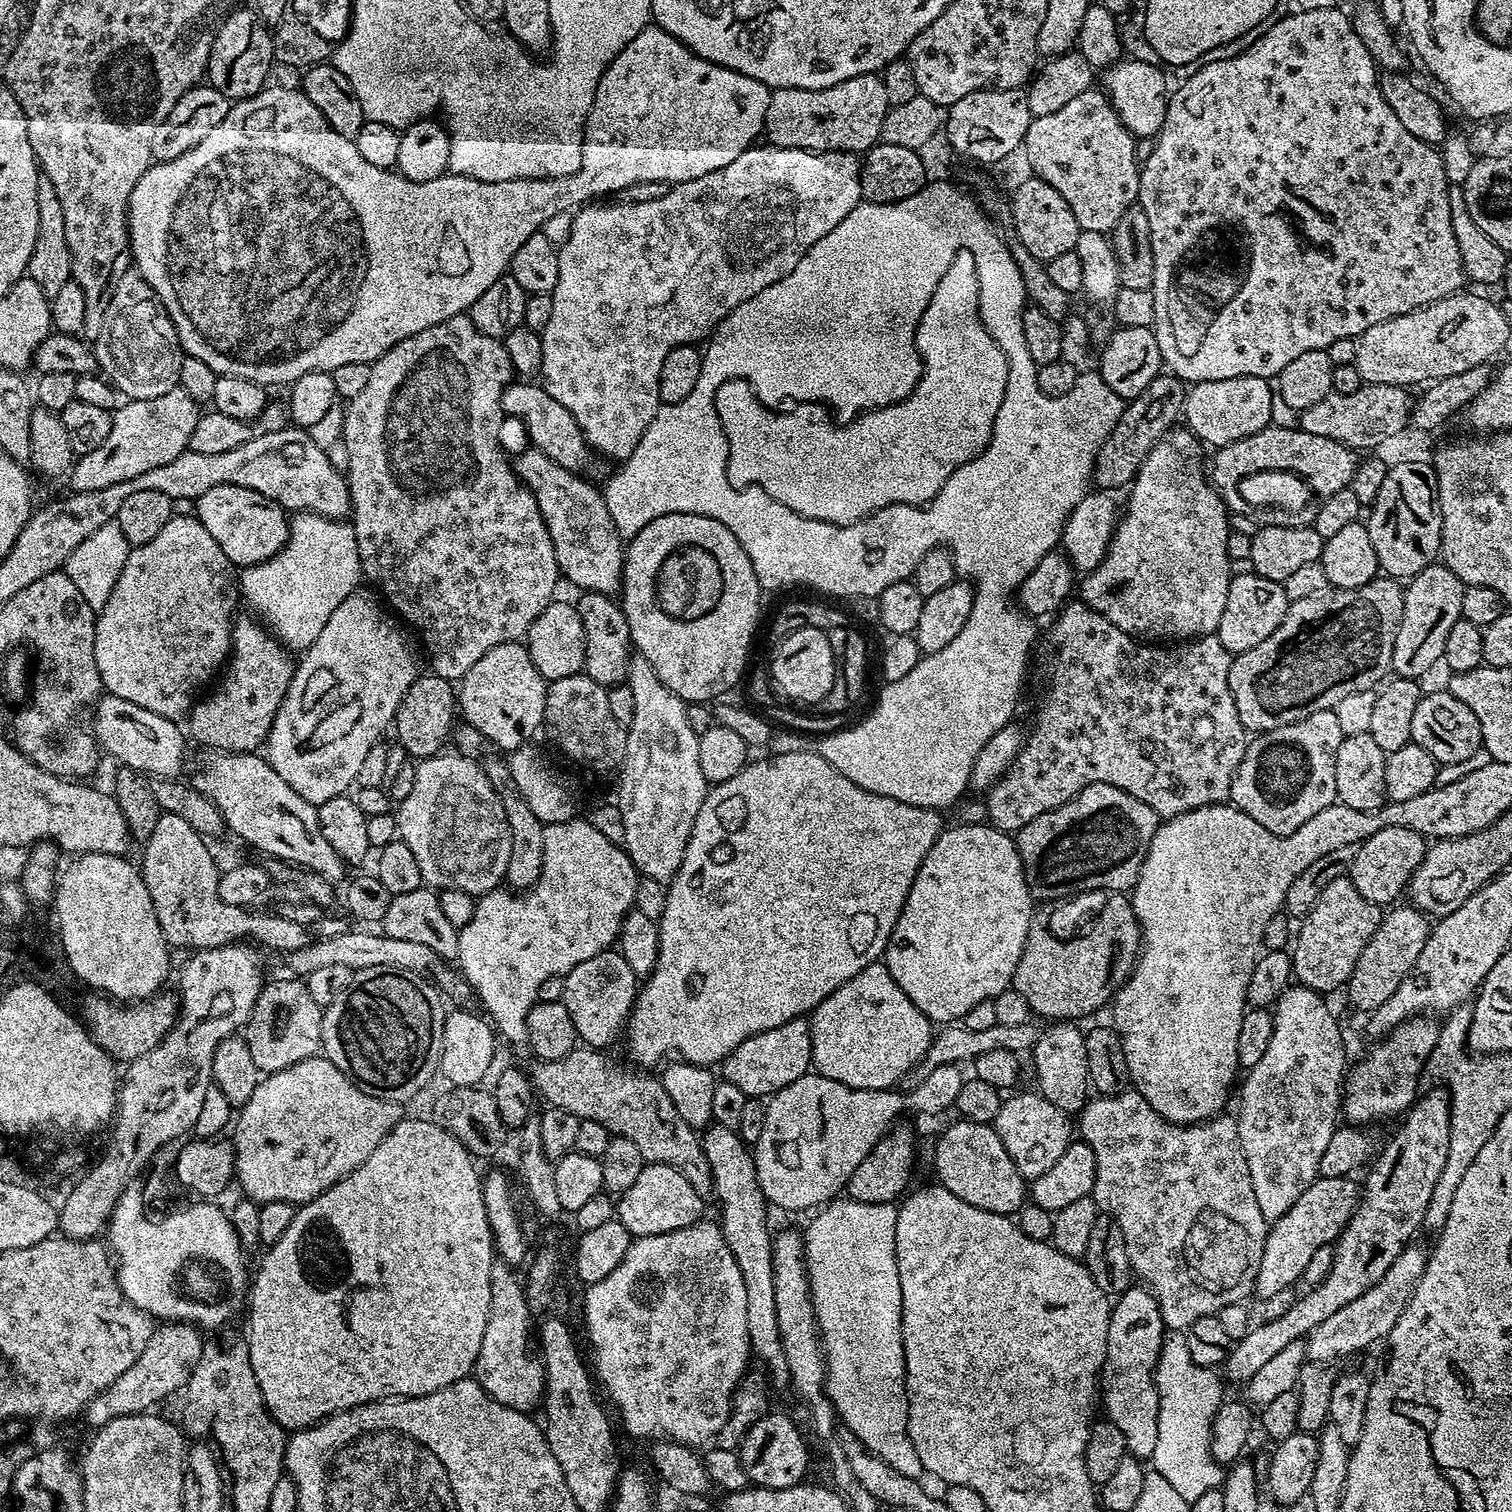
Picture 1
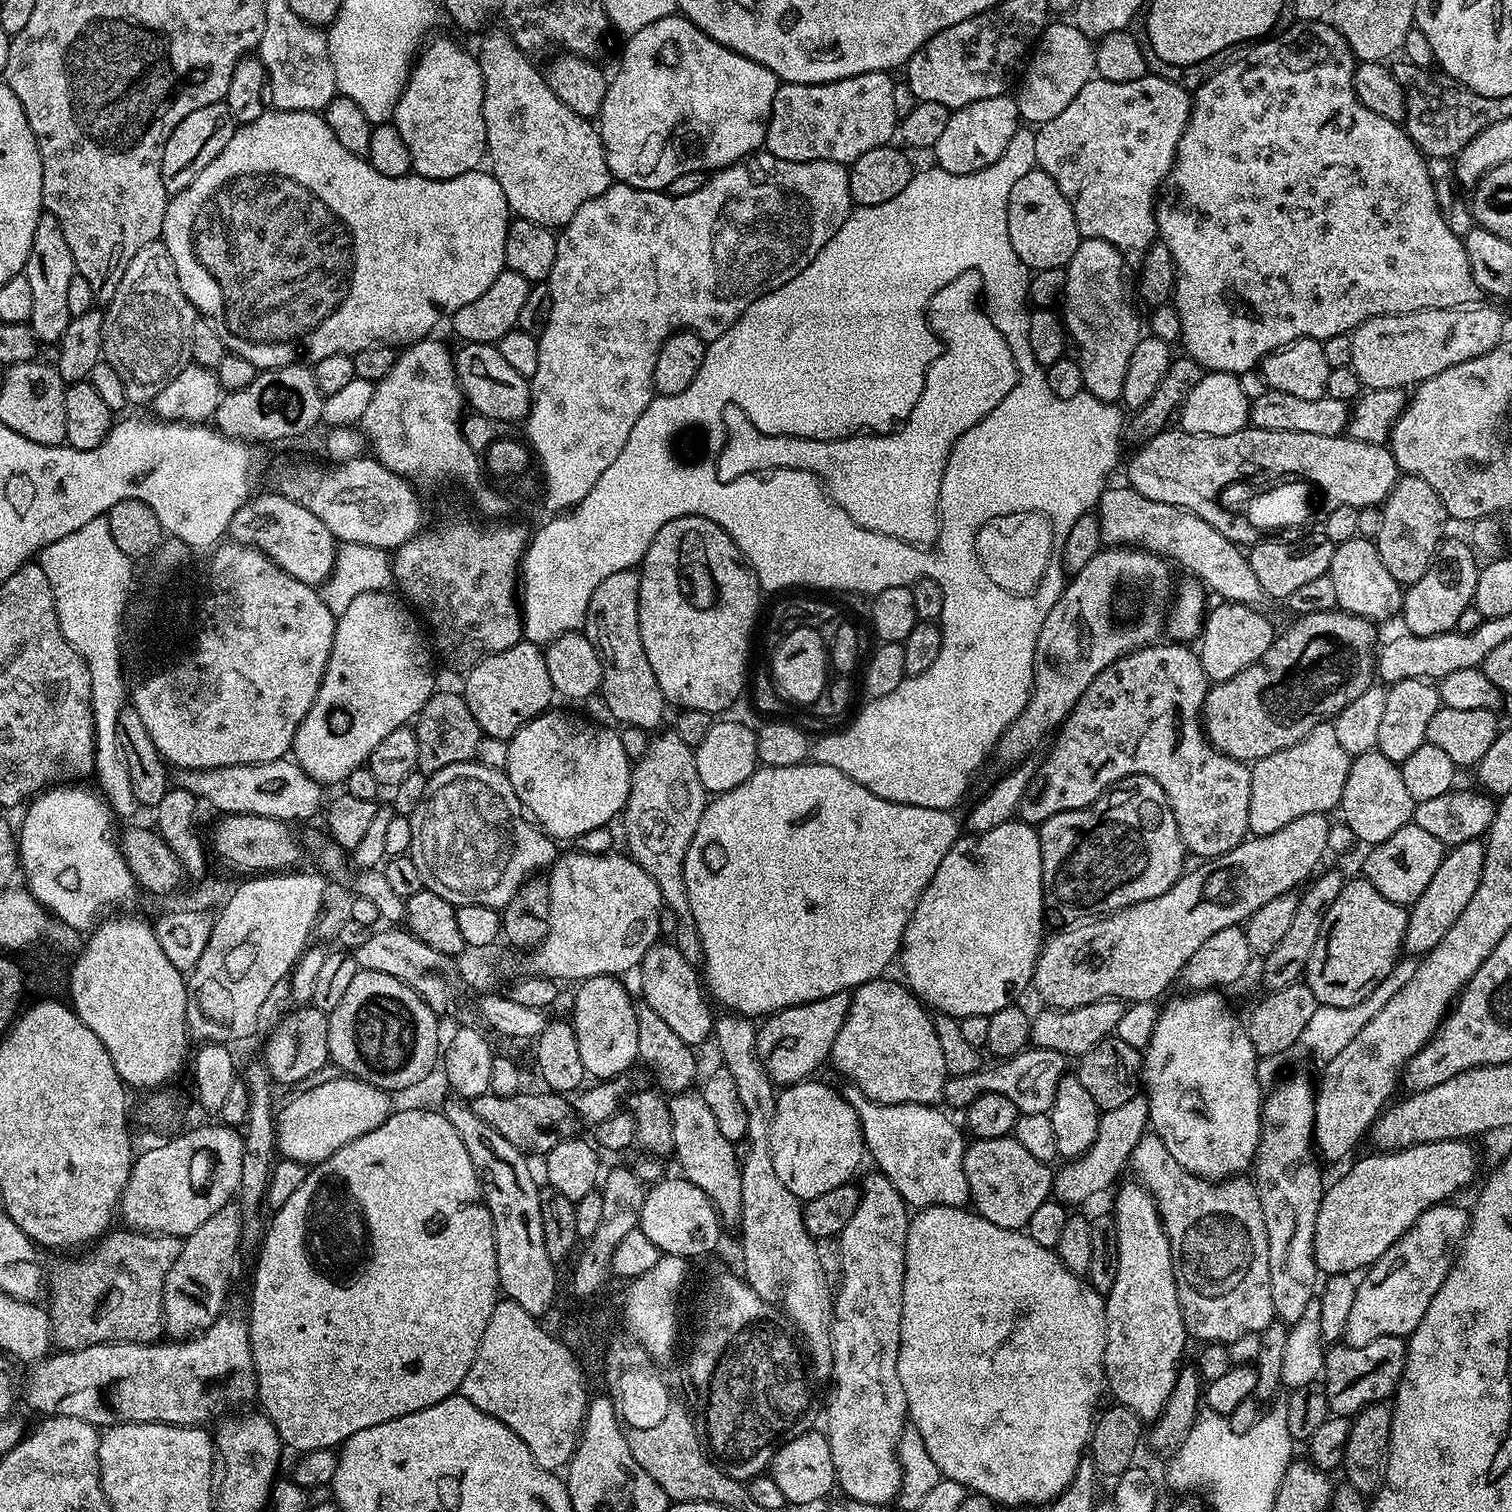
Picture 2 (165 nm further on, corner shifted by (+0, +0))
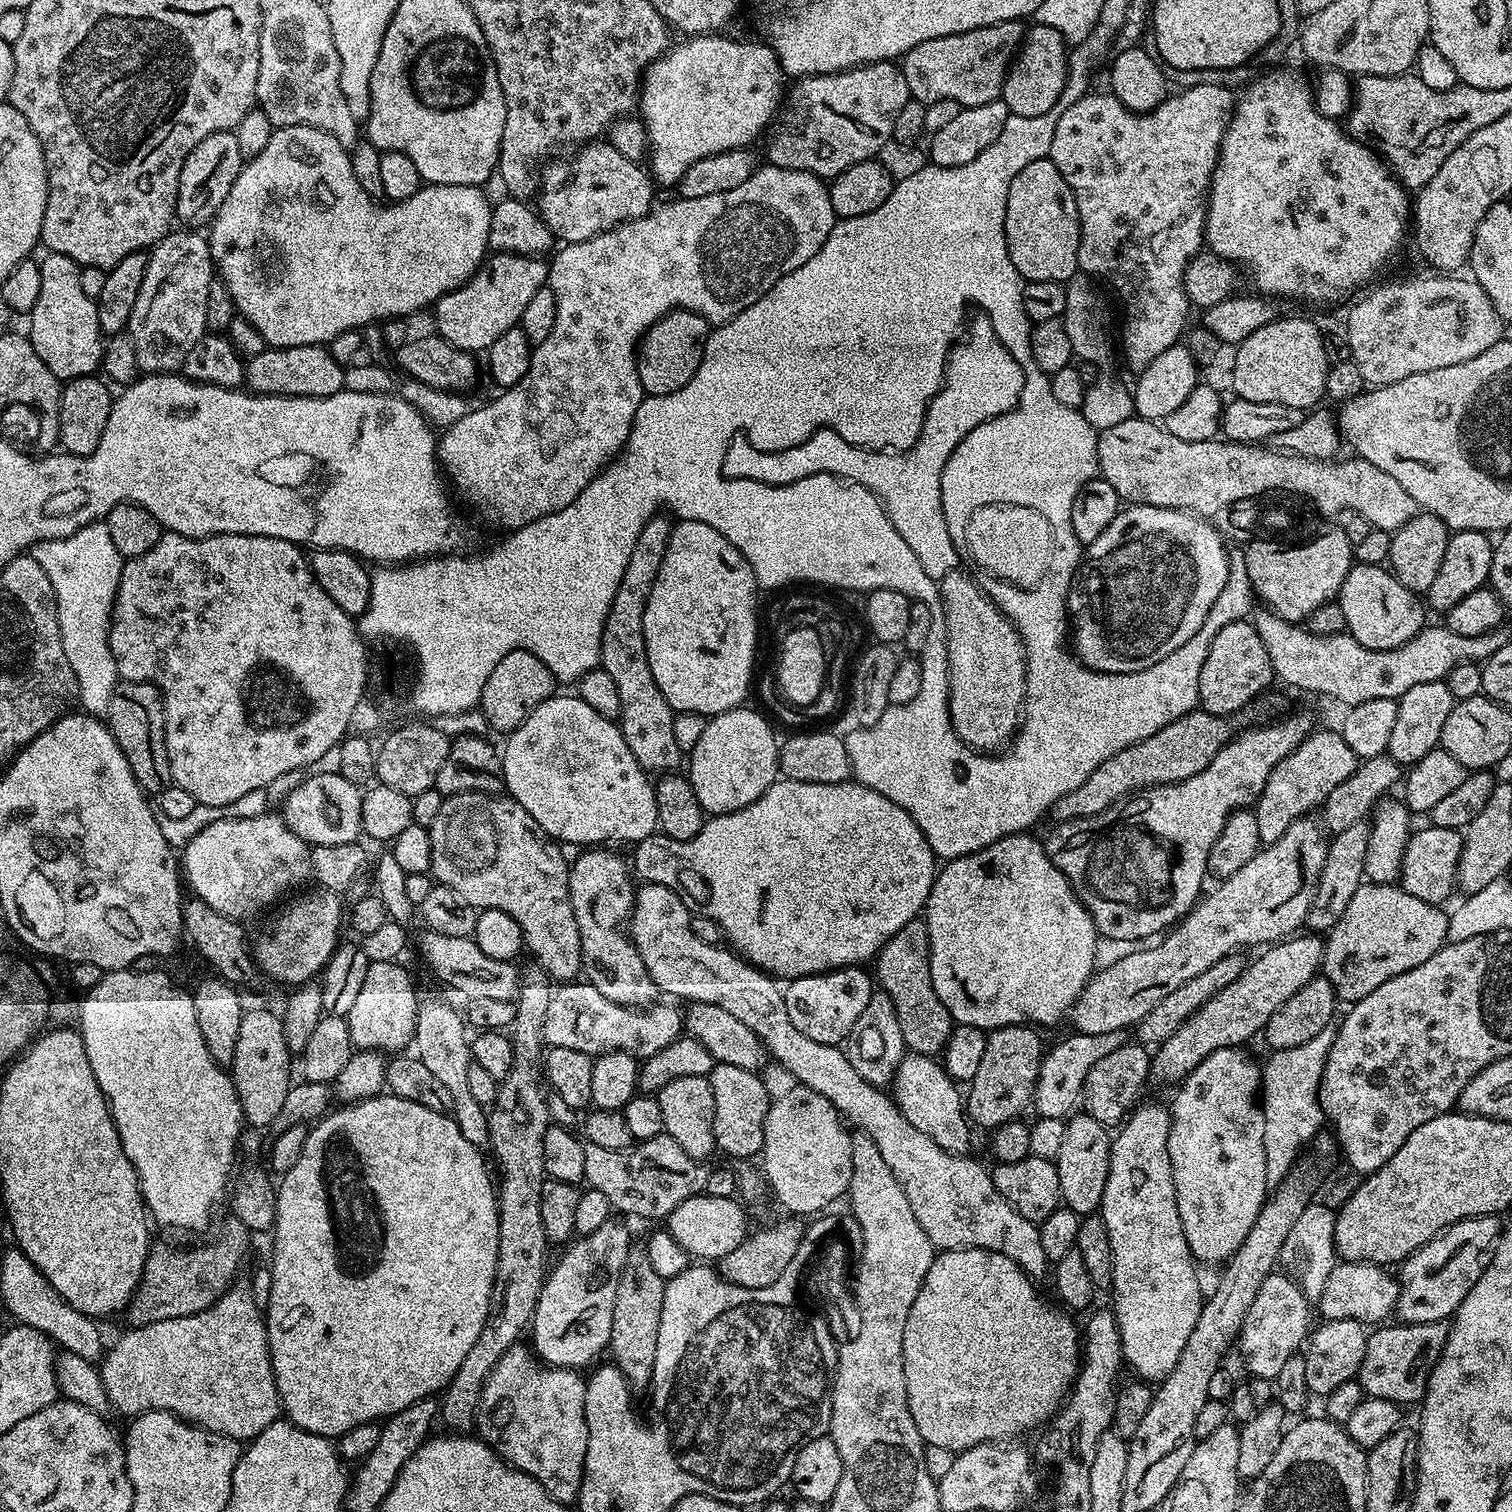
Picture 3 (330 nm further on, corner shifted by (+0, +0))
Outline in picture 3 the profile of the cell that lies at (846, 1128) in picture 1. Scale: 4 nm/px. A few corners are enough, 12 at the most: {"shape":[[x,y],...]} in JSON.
{"shape":[[803,1086],[769,1103],[762,1171],[805,1218],[847,1193],[852,1137]]}

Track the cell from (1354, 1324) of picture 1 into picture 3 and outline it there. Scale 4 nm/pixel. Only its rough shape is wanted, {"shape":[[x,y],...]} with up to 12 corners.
{"shape":[[1499,1215],[1459,1220],[1398,1268],[1395,1315],[1455,1316],[1484,1273]]}

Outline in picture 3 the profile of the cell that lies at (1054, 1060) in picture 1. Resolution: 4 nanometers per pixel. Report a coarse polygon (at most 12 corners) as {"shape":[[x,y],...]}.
{"shape":[[1073,1115],[1054,1161],[1063,1207],[1099,1209],[1113,1137]]}

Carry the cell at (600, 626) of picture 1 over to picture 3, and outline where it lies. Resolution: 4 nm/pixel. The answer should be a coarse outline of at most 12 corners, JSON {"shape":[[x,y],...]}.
{"shape":[[673,521],[642,526],[600,647],[620,732],[649,774],[682,764],[642,630]]}

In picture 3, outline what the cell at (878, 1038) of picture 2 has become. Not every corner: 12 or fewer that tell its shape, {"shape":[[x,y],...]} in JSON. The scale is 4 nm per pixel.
{"shape":[[908,1054],[890,1095],[910,1126],[962,1156],[973,1129],[939,1059]]}

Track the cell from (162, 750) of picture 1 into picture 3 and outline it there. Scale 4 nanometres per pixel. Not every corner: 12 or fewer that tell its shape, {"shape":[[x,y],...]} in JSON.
{"shape":[[320,772],[284,800],[284,825],[309,846],[361,839],[361,785]]}

